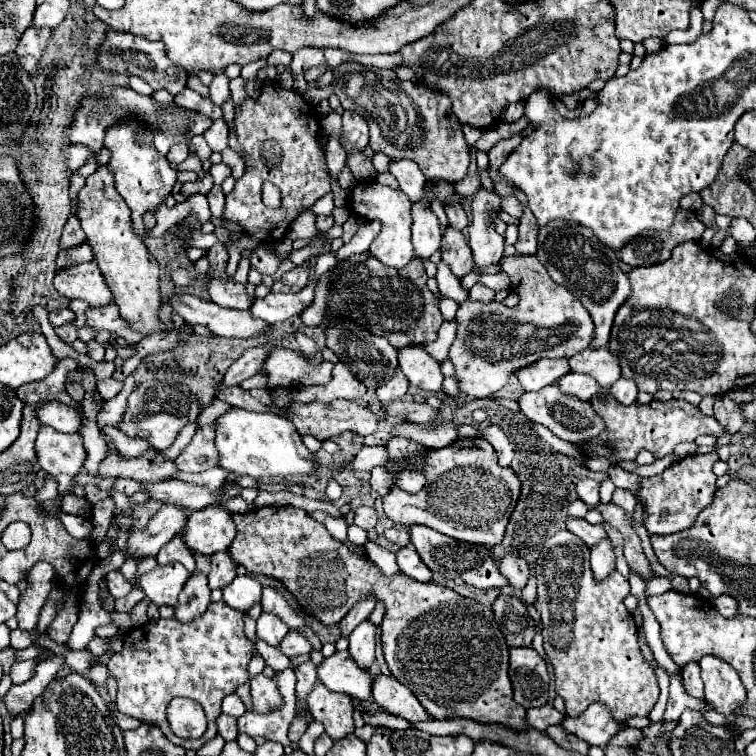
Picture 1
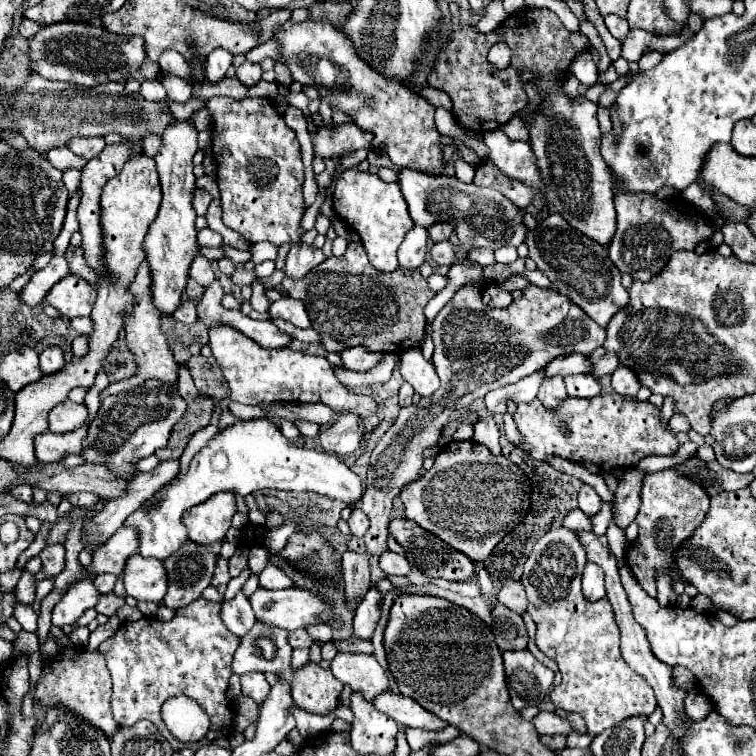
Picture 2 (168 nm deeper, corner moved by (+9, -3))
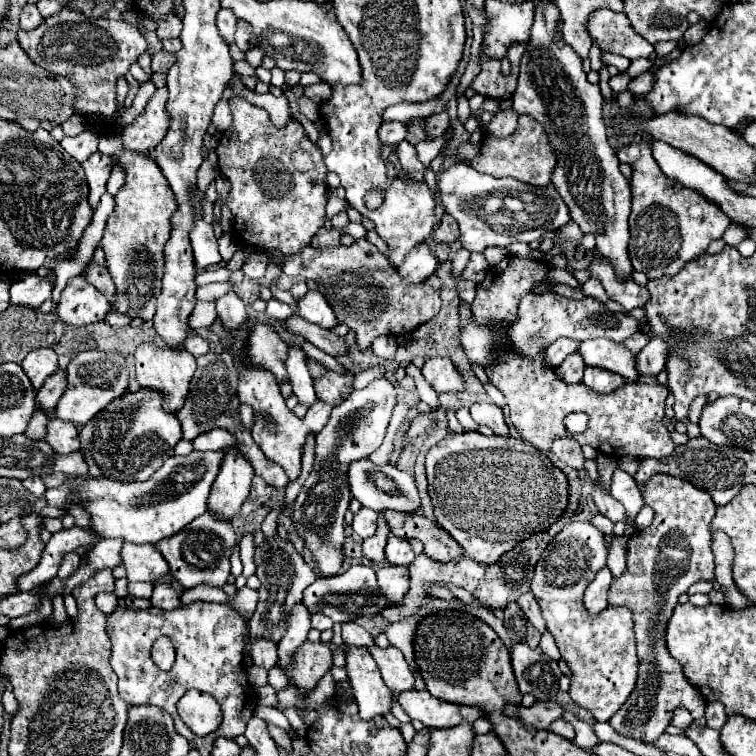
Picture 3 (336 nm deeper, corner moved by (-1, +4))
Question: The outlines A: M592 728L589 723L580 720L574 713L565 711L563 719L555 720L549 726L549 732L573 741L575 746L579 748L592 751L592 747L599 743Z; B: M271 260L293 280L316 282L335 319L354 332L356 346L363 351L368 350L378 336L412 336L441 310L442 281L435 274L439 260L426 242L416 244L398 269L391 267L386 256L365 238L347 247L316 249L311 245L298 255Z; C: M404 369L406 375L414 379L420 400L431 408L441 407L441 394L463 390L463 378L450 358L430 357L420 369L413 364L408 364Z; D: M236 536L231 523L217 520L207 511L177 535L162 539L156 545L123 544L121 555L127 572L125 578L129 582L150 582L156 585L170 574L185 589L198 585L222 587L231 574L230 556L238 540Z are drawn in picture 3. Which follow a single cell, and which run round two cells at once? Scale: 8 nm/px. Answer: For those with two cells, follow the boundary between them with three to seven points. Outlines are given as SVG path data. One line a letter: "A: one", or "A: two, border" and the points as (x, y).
A: two, border (563, 719), (574, 730), (573, 740)
B: two, border (398, 269), (397, 271), (412, 283), (417, 283), (434, 273)
C: two, border (421, 368), (420, 372), (423, 377), (440, 395)
D: two, border (154, 545), (164, 558), (170, 573)

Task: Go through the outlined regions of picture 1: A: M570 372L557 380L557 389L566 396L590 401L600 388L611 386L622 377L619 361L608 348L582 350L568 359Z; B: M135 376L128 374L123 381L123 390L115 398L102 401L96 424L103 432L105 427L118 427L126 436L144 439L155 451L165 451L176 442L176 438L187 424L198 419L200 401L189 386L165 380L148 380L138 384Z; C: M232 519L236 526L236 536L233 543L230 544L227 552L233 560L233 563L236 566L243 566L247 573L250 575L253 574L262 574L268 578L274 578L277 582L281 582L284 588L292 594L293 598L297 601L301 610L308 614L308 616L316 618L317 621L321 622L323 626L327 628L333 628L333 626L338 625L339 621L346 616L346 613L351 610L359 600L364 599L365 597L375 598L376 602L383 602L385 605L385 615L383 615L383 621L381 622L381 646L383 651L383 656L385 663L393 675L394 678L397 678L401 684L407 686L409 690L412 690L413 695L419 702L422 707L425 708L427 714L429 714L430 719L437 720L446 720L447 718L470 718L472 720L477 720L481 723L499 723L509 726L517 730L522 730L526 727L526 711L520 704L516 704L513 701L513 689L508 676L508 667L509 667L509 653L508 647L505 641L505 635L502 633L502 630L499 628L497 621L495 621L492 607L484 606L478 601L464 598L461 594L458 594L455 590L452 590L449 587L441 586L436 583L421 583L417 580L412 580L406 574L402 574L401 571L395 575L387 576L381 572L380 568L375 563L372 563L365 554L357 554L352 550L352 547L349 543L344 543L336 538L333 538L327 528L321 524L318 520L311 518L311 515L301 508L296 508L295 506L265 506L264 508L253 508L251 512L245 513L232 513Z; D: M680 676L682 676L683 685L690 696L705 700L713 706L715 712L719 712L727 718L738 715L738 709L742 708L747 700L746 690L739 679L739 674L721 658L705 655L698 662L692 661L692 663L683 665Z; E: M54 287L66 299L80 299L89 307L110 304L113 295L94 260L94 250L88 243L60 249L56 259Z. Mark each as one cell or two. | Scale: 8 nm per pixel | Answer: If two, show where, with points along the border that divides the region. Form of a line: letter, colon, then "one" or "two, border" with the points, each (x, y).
A: two, border (570, 371), (590, 375), (600, 387)
B: two, border (138, 384), (128, 396), (124, 414), (117, 424), (118, 426)
C: one
D: two, border (698, 662), (701, 681), (704, 699)
E: two, border (93, 260), (90, 259), (57, 269)

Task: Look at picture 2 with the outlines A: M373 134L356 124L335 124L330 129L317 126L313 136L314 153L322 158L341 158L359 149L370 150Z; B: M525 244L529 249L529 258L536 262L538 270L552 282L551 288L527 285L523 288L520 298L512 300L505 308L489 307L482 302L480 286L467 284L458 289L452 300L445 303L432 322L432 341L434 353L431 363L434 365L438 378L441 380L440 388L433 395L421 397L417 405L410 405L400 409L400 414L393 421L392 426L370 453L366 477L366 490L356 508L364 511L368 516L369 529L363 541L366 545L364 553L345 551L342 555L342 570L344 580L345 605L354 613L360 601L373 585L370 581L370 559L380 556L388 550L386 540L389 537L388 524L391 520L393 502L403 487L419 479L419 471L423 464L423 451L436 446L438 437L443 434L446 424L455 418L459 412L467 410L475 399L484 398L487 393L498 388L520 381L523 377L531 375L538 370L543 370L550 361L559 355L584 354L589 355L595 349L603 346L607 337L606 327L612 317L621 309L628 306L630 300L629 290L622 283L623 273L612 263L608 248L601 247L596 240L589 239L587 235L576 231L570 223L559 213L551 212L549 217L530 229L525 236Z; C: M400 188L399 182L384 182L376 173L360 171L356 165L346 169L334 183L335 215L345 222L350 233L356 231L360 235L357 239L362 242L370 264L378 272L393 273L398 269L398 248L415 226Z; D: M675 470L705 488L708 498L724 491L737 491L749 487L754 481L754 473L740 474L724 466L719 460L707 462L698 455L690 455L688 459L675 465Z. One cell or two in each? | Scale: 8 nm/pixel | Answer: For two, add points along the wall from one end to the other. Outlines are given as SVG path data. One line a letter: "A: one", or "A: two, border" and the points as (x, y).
A: one
B: two, border (551, 288), (567, 296), (605, 328)
C: one
D: one

